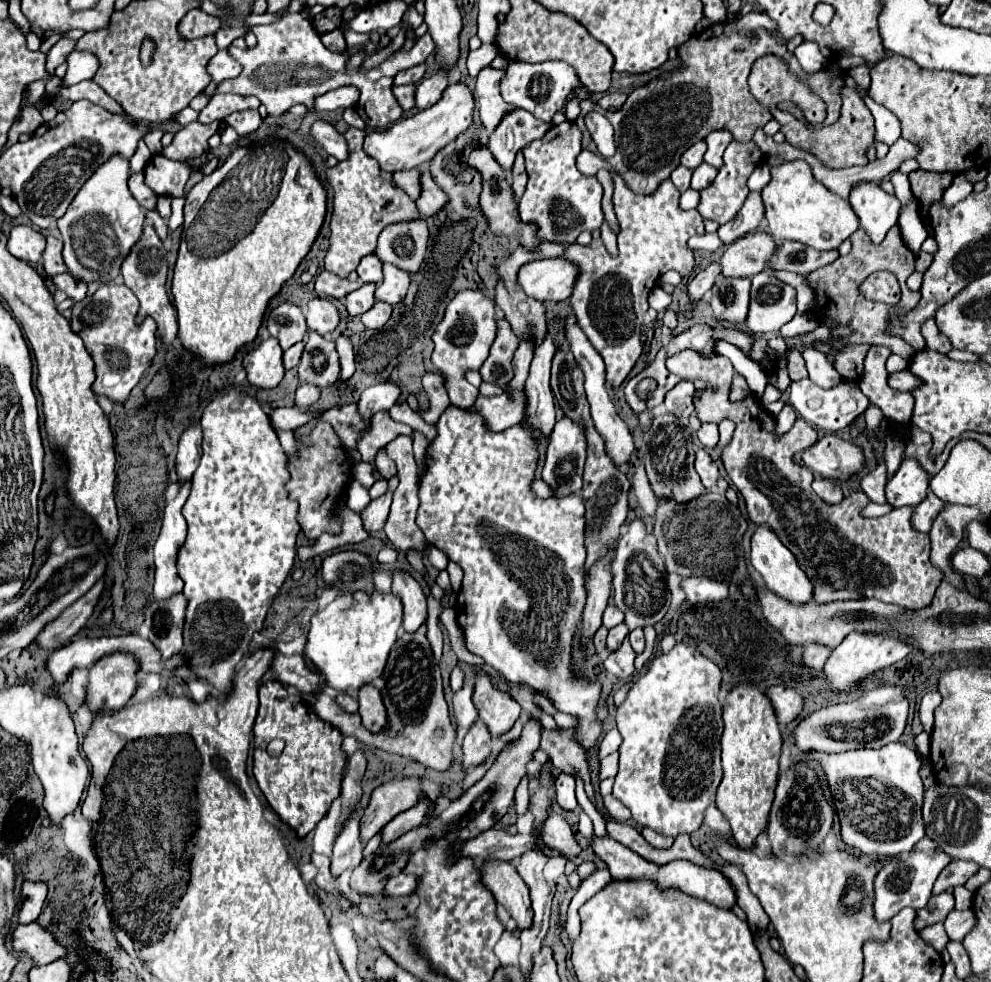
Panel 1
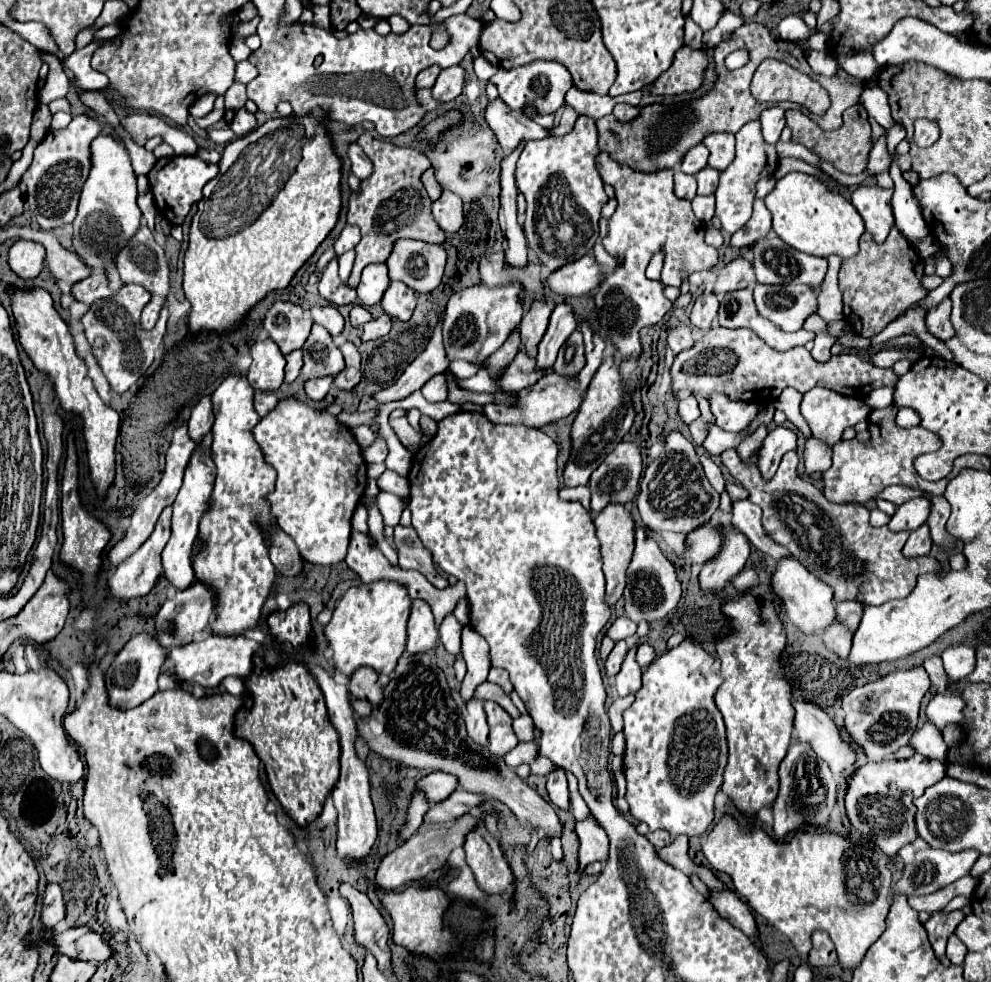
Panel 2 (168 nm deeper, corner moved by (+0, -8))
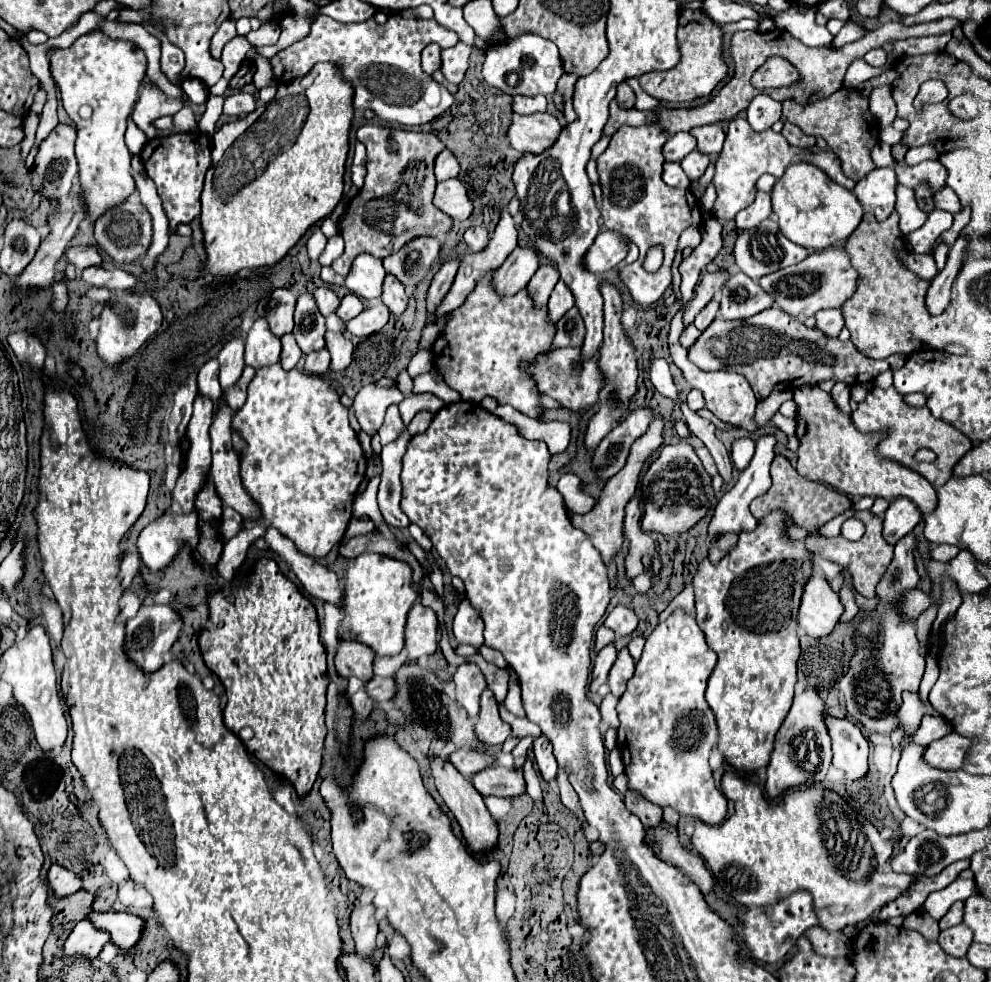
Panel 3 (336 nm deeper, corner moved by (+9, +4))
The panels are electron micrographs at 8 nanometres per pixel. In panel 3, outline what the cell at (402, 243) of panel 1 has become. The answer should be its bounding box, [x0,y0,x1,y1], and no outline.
[383,237,439,287]

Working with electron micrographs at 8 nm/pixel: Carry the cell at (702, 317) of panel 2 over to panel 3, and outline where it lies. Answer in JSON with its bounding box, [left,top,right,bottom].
[695,297,719,329]

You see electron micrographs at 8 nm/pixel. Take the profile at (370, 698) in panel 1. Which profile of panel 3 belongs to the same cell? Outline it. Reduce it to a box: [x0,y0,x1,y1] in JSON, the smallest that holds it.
[335,641,375,681]

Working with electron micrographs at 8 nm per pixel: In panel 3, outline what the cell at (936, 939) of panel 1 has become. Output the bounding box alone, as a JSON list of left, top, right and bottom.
[939,925,973,957]

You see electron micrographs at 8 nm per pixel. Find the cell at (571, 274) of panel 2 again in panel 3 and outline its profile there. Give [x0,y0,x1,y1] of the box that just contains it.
[585,231,629,275]

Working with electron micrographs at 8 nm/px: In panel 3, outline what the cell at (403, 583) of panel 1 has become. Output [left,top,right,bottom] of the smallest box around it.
[405,601,437,661]

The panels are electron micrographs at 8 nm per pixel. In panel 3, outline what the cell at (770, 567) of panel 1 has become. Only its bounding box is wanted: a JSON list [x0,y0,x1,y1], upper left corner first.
[799,577,843,639]

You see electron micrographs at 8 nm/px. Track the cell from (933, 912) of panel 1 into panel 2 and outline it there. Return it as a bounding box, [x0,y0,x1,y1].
[924,911,964,957]

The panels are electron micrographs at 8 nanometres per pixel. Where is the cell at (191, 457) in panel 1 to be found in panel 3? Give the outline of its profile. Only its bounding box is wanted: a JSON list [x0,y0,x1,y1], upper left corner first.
[199,357,223,401]

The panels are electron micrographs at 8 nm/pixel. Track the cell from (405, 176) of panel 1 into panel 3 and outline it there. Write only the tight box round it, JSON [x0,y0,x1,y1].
[435,149,459,181]

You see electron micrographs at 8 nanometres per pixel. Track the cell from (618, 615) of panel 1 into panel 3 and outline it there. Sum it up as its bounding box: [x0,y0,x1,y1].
[605,605,637,637]

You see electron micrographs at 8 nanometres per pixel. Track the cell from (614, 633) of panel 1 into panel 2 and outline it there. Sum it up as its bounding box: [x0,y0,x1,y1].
[604,641,628,675]

